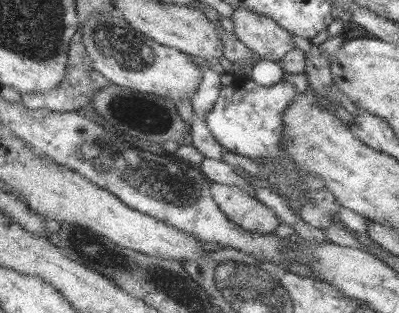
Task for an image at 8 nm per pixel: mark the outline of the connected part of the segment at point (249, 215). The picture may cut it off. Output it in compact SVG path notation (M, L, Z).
M211 182L211 192L223 213L242 229L270 235L283 225L270 207L235 185Z

